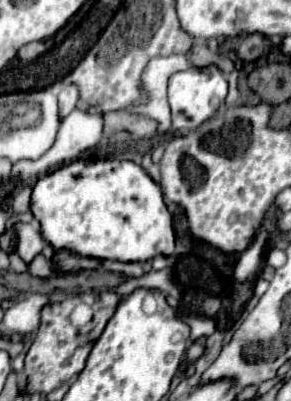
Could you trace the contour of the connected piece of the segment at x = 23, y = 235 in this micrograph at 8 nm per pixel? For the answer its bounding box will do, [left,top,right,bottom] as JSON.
[12,223,46,263]

